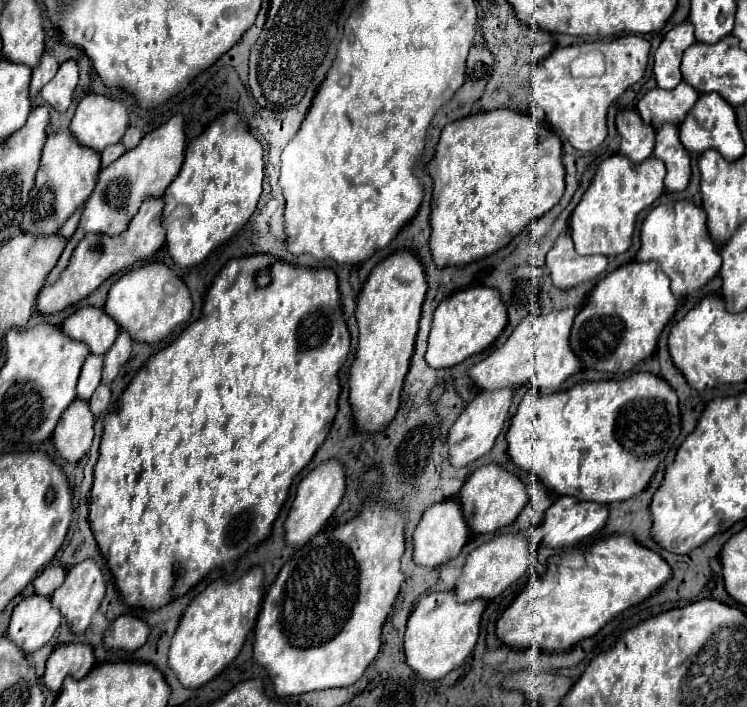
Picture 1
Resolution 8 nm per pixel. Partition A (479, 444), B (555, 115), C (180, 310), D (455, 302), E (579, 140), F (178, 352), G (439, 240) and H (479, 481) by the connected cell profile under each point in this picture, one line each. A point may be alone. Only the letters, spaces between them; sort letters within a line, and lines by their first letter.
A
B E
C
D
F
G
H

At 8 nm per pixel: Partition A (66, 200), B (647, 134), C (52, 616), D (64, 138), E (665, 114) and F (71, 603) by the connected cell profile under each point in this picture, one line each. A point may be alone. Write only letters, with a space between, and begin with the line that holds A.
A D
B
C
E
F

